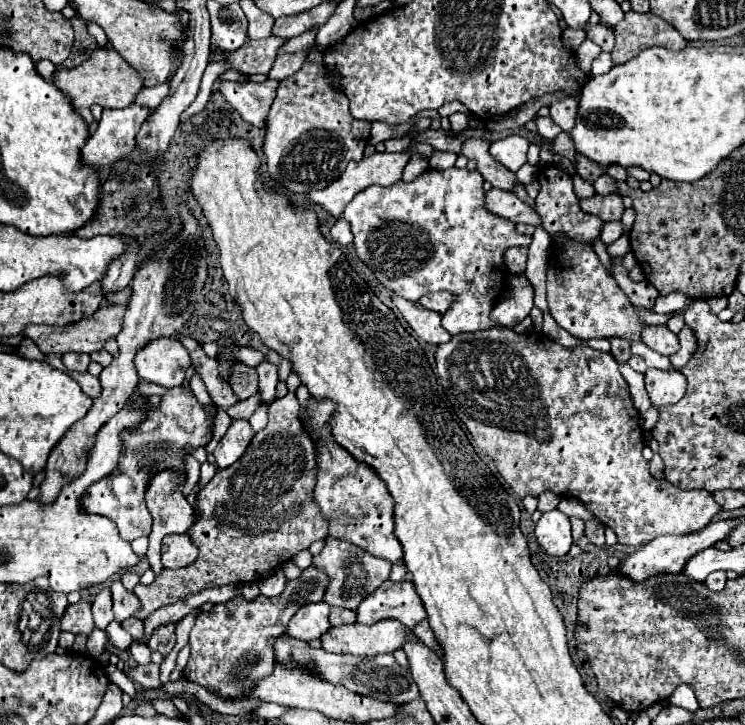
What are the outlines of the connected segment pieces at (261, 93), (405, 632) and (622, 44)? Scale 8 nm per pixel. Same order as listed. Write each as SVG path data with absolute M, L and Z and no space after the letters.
M219 81L219 91L223 97L239 111L239 115L249 121L255 127L265 125L267 111L275 99L275 89L277 81L263 81L263 83L253 83L253 81Z
M383 619L375 625L341 625L331 627L321 635L321 649L337 655L373 657L379 653L393 653L405 643L405 637L417 639L403 623L395 619Z
M629 11L625 13L623 21L615 25L613 31L615 47L611 51L611 57L615 65L631 61L647 47L665 47L669 51L681 51L687 45L687 41L677 33L677 29L667 25L667 21L653 13Z

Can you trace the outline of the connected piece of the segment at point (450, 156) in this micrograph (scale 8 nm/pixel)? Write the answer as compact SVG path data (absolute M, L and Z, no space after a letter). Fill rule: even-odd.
M435 151L433 157L429 159L429 167L431 169L449 169L453 167L457 161L457 153L453 151Z

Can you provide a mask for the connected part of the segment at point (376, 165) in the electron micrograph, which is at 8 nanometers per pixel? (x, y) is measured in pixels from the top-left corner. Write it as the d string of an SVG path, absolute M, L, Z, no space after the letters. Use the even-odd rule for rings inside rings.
M373 153L371 157L365 157L363 161L359 163L349 163L345 173L341 173L341 177L337 181L333 181L333 185L321 189L321 191L313 191L313 193L307 193L305 199L311 203L311 205L319 205L323 207L329 215L333 215L335 219L339 219L343 215L343 209L345 205L363 189L371 187L371 185L381 185L381 187L389 187L393 185L397 179L401 179L401 173L403 173L403 167L405 163L409 161L409 155L405 153Z

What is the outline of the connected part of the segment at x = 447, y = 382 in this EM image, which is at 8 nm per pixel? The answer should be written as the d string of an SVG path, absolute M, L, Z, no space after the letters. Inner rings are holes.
M491 327L485 331L475 331L475 333L461 333L451 337L449 343L443 343L437 347L435 353L435 361L437 361L437 373L441 379L441 385L445 389L445 393L449 395L449 401L455 405L459 419L465 423L467 431L472 437L475 447L486 453L495 461L497 459L497 471L501 473L501 477L509 483L509 487L515 491L517 497L525 497L525 495L533 495L539 497L543 491L553 491L557 495L567 495L567 497L575 497L579 499L603 525L609 525L619 543L627 545L627 547L641 547L661 535L685 535L685 533L693 533L703 529L719 511L721 507L713 501L713 495L709 491L683 491L677 489L675 485L667 483L667 481L659 481L649 473L649 463L643 459L641 449L643 449L643 429L639 425L641 415L639 411L633 407L633 401L629 397L629 387L625 383L625 379L615 363L615 357L611 353L601 353L589 347L575 347L571 351L563 349L561 345L553 343L545 333L541 331L531 331L531 333L515 333L513 329L507 327Z

